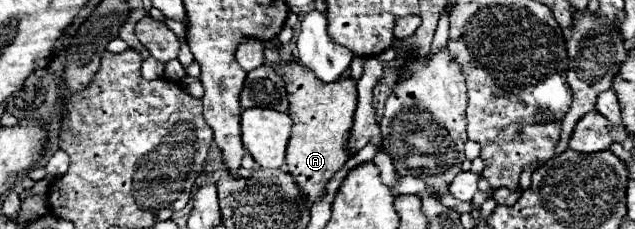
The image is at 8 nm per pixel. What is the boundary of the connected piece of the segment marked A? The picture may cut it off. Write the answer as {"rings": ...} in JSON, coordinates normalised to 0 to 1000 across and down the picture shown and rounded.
{"rings":[[[452,288],[446,349],[455,419],[455,507],[461,524],[449,742],[465,777],[480,882],[496,891],[515,847],[515,795],[550,690],[546,603],[553,585],[556,498],[562,472],[562,384],[553,341],[534,341],[524,367],[512,367],[499,349],[490,306],[480,306],[480,288]]]}

